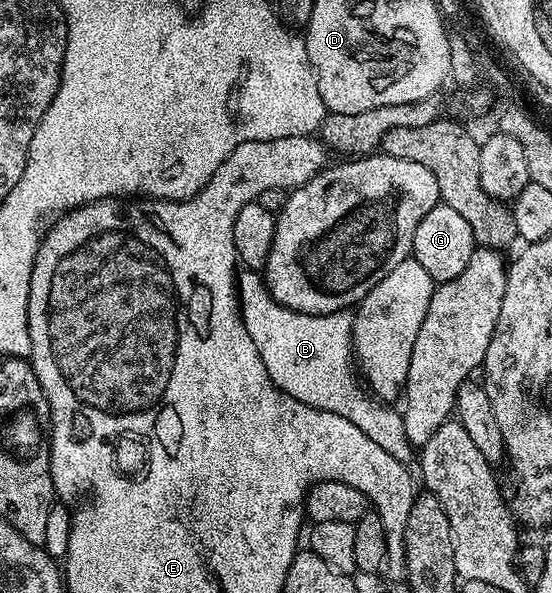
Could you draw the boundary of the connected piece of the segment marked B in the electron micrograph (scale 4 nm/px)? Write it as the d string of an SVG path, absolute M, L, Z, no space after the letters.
M247 270L244 273L244 276L242 273L237 280L243 324L249 330L249 338L253 338L253 346L257 346L257 354L261 354L261 362L265 362L265 370L269 370L269 378L273 378L275 385L297 402L305 402L305 406L313 406L317 410L329 410L329 414L341 414L341 418L353 422L353 426L357 426L361 434L365 434L372 442L377 442L377 446L381 446L385 454L393 454L393 458L407 462L407 459L413 456L413 449L405 434L402 415L396 409L394 412L390 403L372 395L357 375L357 368L353 363L352 313L344 310L328 316L310 316L294 312L281 306L271 297L258 271Z

